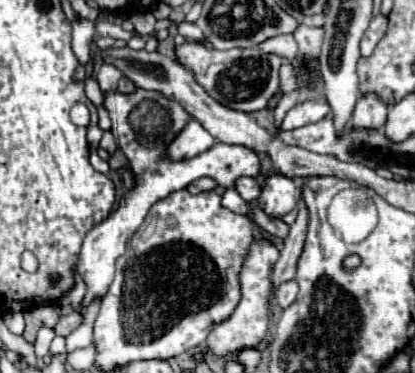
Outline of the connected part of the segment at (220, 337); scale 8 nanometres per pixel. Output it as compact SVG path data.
M258 239L252 243L252 251L248 253L242 273L240 273L240 285L242 285L242 299L234 313L224 319L222 323L216 323L206 339L206 345L216 357L228 357L228 355L238 355L242 349L258 347L268 331L268 321L270 321L270 295L272 295L272 267L278 259L278 249L274 247L272 241L268 239Z

